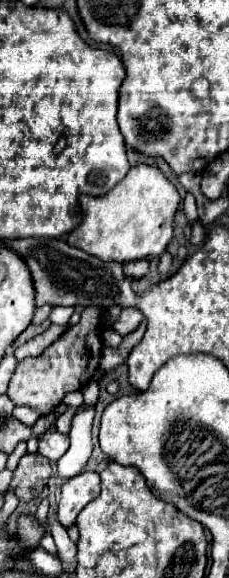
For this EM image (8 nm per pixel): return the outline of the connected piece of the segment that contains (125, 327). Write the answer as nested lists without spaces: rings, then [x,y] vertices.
[[[123,308],[121,310],[121,318],[119,318],[119,322],[113,326],[121,336],[125,336],[125,334],[129,334],[129,332],[133,332],[137,326],[139,326],[139,322],[143,320],[143,314],[137,310],[137,308]]]

